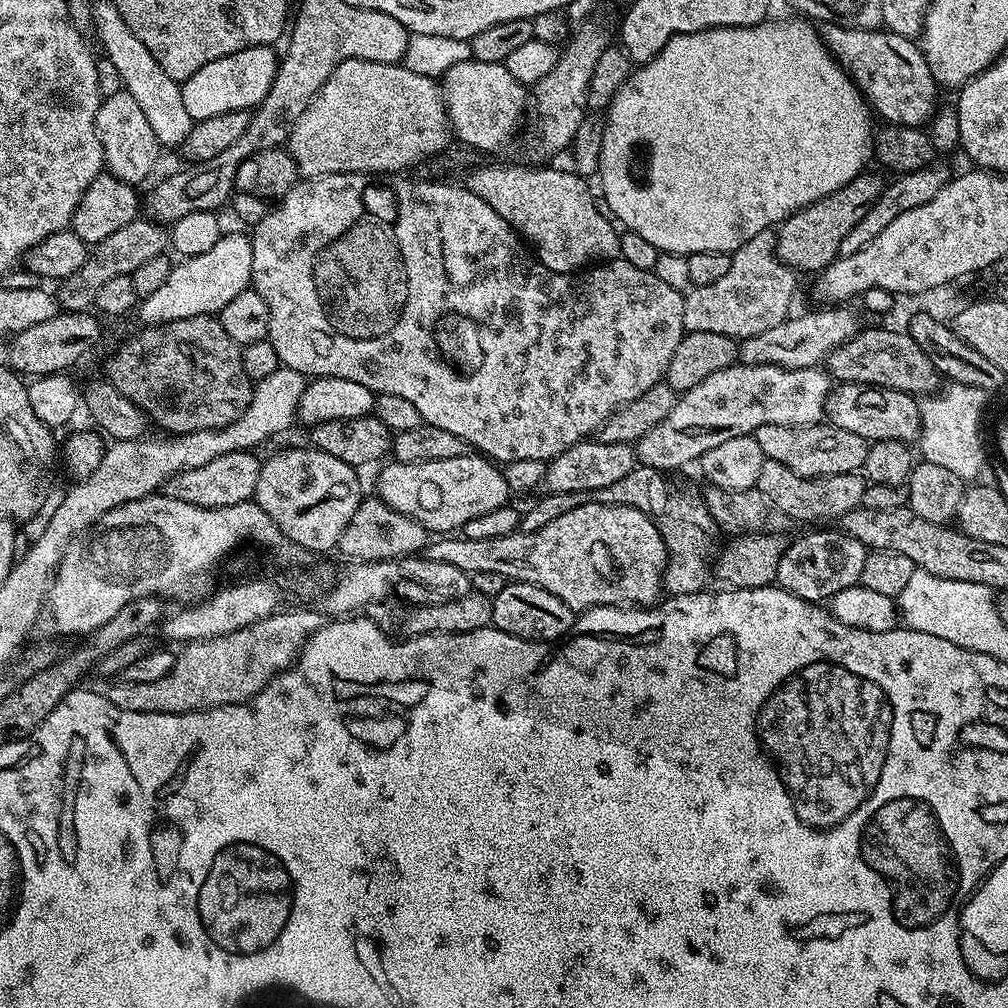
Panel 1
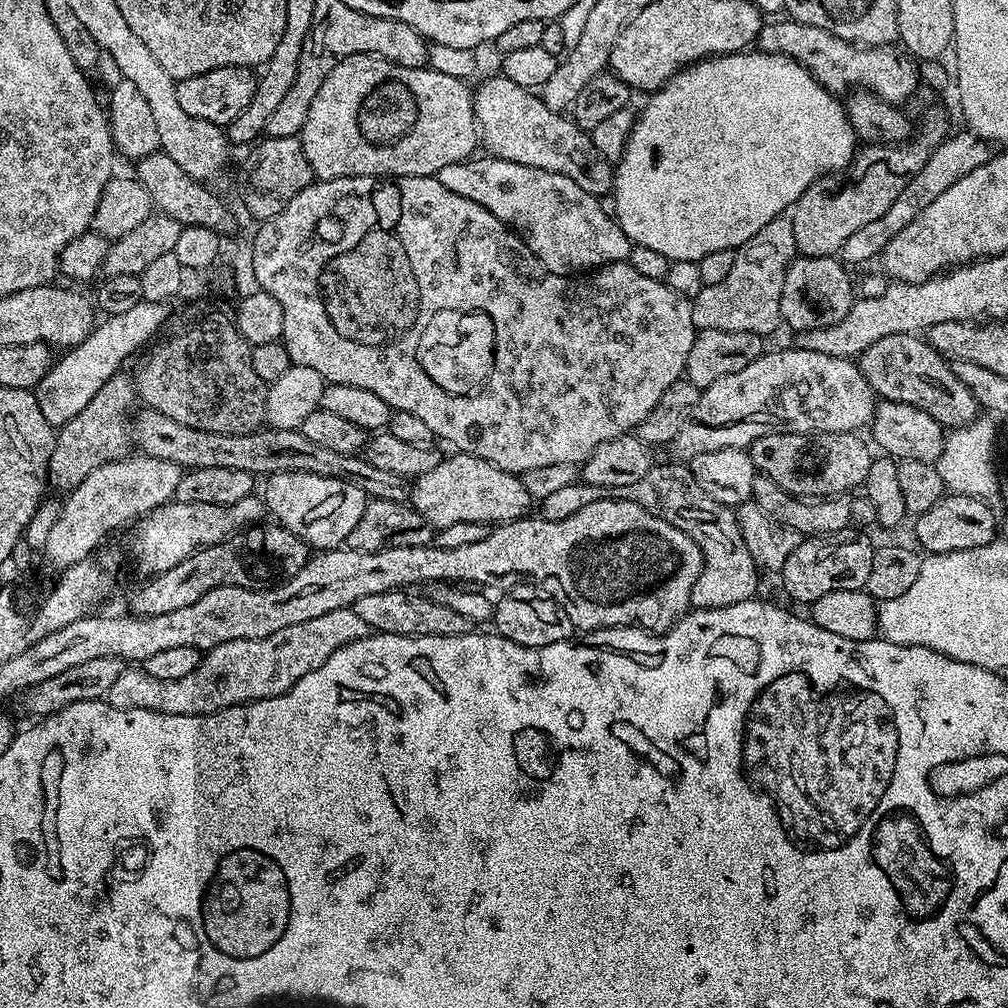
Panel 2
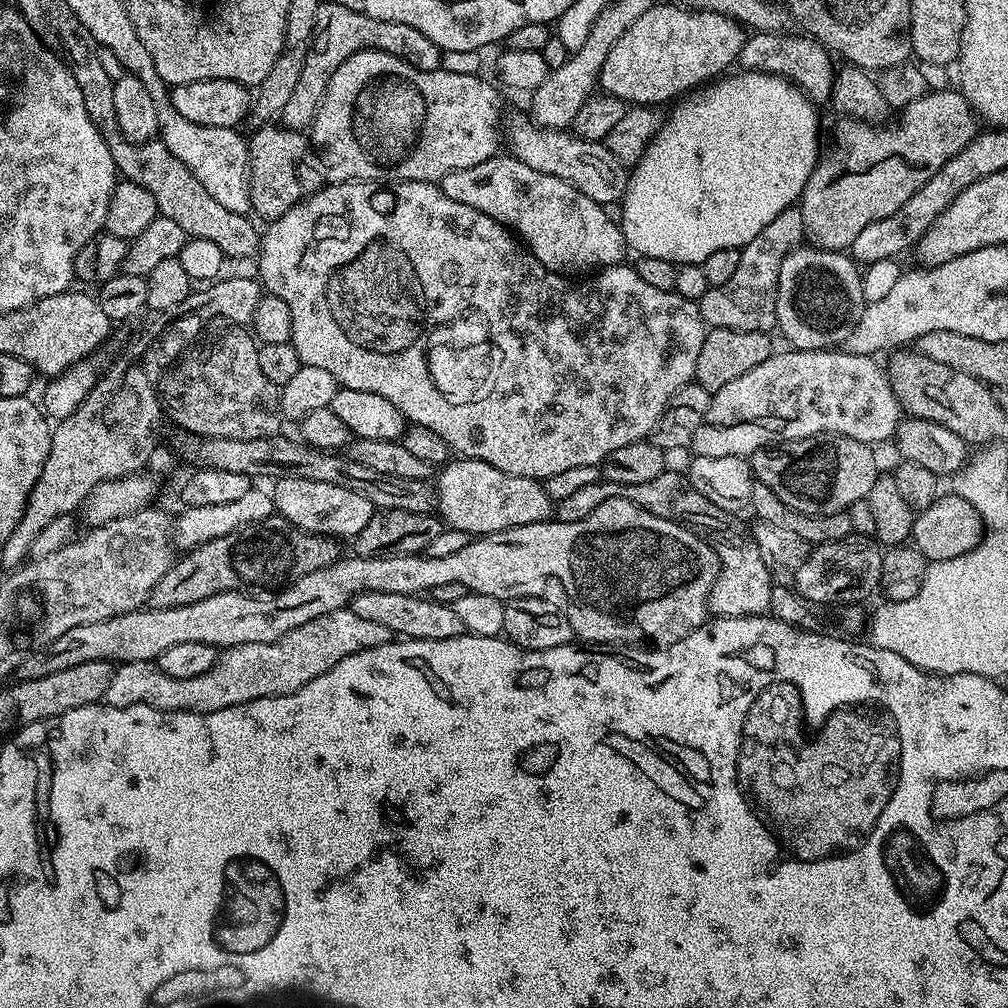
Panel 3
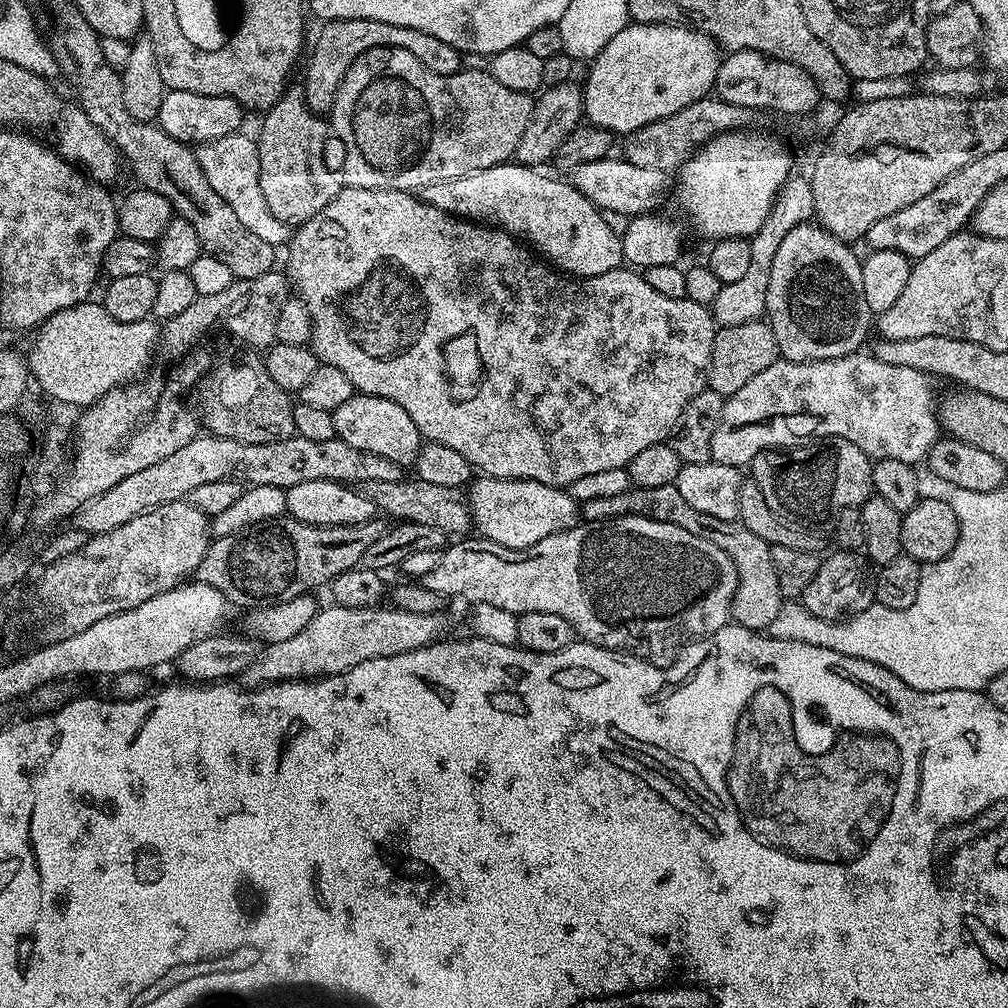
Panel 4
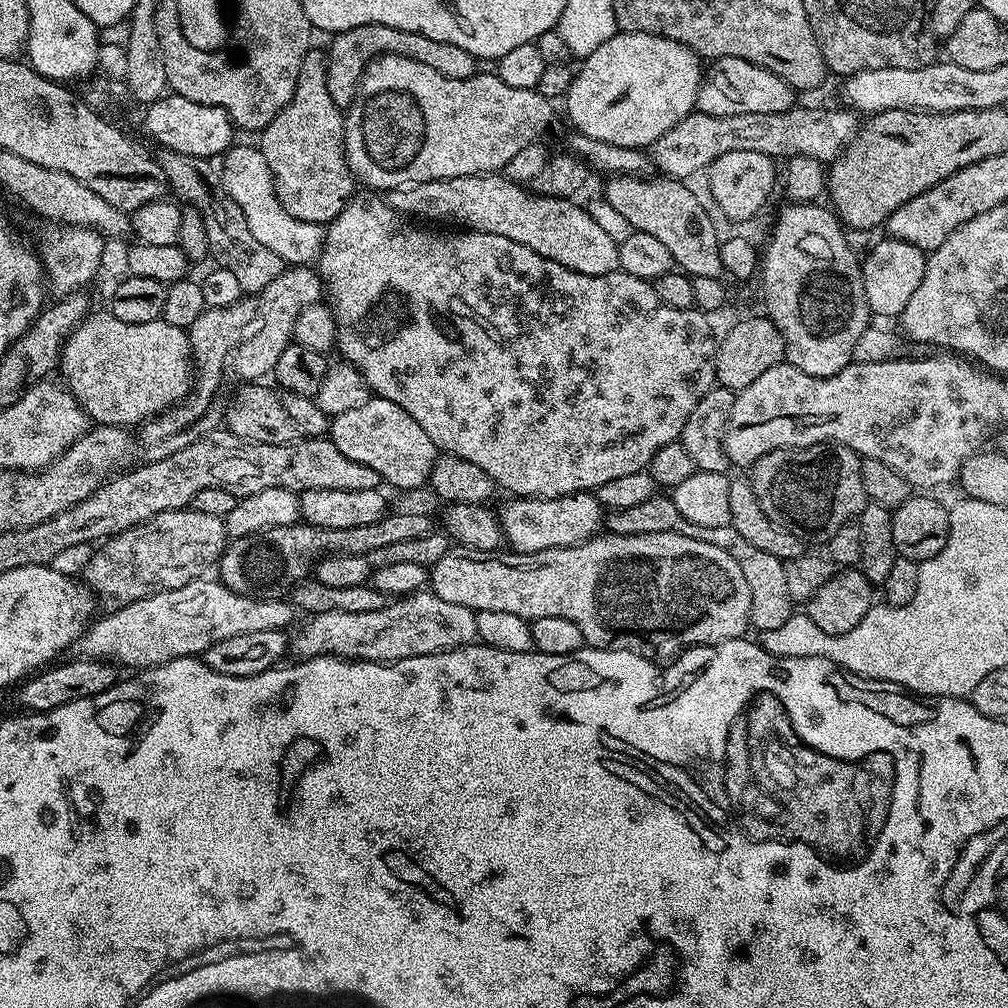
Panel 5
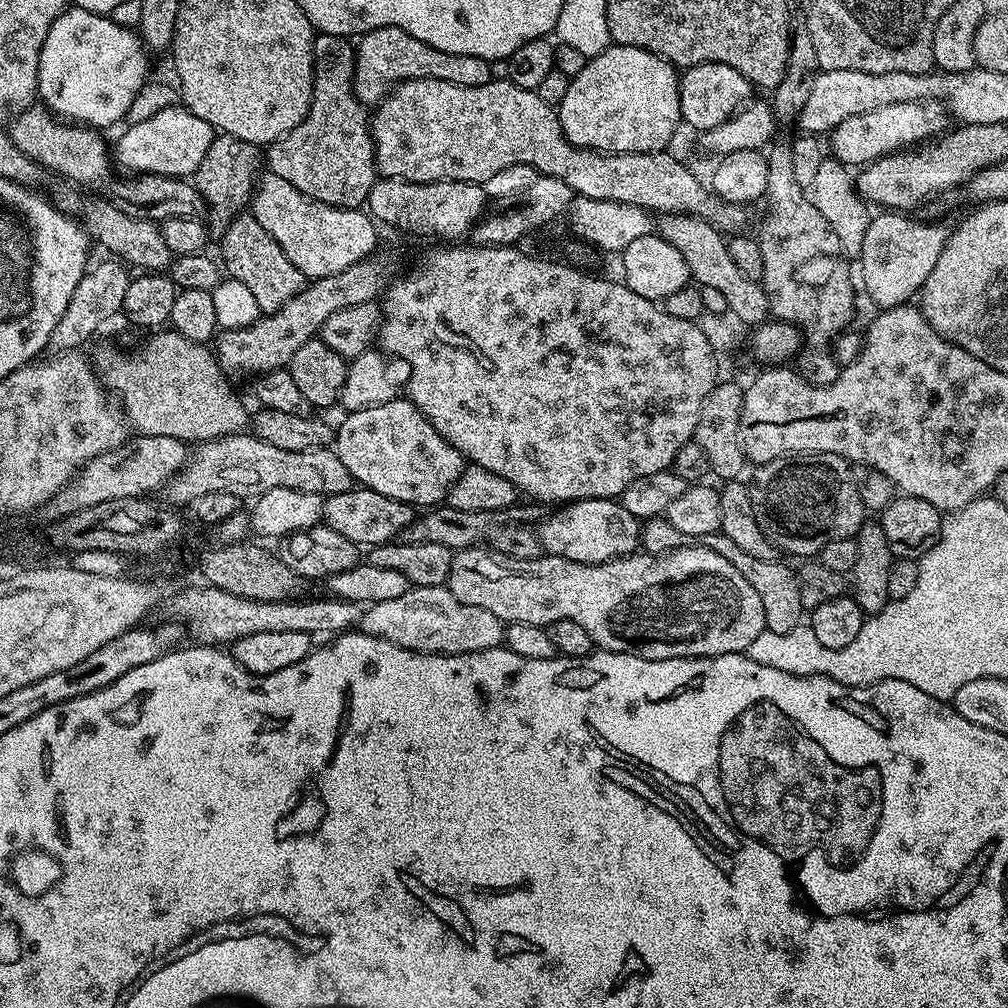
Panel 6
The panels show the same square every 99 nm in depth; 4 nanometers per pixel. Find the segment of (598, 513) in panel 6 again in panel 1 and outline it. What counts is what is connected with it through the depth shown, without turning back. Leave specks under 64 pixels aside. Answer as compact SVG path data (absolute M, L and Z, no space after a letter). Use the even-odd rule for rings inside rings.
M480 454L425 464L391 463L385 463L385 468L377 474L375 495L386 502L386 506L398 510L398 514L414 518L414 522L432 534L455 533L463 529L466 522L482 514L490 514L490 510L498 510L510 500L503 471Z

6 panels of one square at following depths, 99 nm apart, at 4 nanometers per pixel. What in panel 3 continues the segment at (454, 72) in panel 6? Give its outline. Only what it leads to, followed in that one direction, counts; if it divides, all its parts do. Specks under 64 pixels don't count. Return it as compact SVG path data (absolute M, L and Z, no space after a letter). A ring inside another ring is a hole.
M334 2L321 3L312 31L312 44L302 66L302 74L299 75L298 83L282 113L283 127L292 128L295 132L311 129L318 106L326 94L326 86L330 86L330 78L334 78L334 70L338 70L338 66L342 66L346 58L368 48L374 48L378 52L389 52L390 55L400 57L418 70L441 71L442 49L434 42L430 42L426 34L414 30L414 26L370 18L358 10L350 10L350 6L338 6Z

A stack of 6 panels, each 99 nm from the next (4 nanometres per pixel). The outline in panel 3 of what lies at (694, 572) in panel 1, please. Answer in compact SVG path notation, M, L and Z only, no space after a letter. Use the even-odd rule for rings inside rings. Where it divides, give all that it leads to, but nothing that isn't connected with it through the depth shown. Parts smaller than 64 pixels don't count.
M666 470L651 482L637 484L615 484L601 478L598 482L582 486L582 490L555 501L555 519L562 522L582 522L582 518L594 514L594 510L598 510L598 506L602 506L602 502L610 498L626 498L658 518L666 518L689 528L694 535L701 536L712 547L714 554L718 554L720 559L720 573L708 599L708 610L713 617L762 616L769 611L773 583L770 570L766 570L766 562L762 562L755 535L740 521L741 517L737 513L722 510L722 506L714 506L710 498L702 498L702 494L694 490L683 471Z

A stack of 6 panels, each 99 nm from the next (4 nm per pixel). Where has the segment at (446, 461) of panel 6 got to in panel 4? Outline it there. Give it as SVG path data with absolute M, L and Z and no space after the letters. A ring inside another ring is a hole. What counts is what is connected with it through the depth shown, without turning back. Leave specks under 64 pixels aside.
M353 394L342 406L332 411L336 439L354 446L354 450L366 450L366 454L378 454L378 458L390 458L390 462L401 466L413 463L420 449L422 437L410 414L386 398Z

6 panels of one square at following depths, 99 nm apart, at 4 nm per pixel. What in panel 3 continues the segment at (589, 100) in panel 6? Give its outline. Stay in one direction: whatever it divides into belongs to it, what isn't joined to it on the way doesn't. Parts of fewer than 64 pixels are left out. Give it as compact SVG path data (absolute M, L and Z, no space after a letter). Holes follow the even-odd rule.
M656 2L646 10L646 14L642 14L642 18L638 18L638 22L634 22L634 26L626 30L626 34L622 34L622 38L618 38L618 42L614 42L610 54L606 54L606 62L602 62L599 87L628 106L661 106L667 100L680 95L683 97L696 90L691 88L704 83L707 85L727 73L731 69L728 67L737 63L745 39L745 29L727 16L717 12L677 8L672 2Z

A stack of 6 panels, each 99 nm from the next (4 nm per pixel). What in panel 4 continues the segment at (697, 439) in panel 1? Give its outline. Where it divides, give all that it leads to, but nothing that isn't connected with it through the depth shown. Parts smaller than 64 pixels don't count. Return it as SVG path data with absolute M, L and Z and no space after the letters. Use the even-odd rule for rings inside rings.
M853 354L842 358L811 360L810 362L794 362L777 358L773 364L766 366L766 370L762 370L762 374L754 374L754 378L750 378L750 382L746 382L746 386L742 386L742 390L738 390L734 395L725 399L722 418L718 422L718 430L714 430L712 439L712 459L717 460L719 464L743 469L745 466L751 465L753 458L759 452L765 452L767 448L783 450L797 447L801 442L808 442L813 438L835 438L854 442L854 446L861 448L873 461L898 459L899 462L913 466L919 465L919 460L920 463L927 461L929 452L942 436L942 425L938 415L938 396L936 400L935 394L932 393L932 384L933 381L925 372L909 370L907 366L889 366L886 362L878 362L878 358L874 358L871 354Z

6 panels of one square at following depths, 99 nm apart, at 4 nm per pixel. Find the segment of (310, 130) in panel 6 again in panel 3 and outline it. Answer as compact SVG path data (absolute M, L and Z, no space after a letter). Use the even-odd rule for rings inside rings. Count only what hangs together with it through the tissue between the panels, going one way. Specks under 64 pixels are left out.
M264 122L259 127L253 136L247 137L250 202L255 215L271 222L321 188L322 168L317 157L312 157L314 148L304 132L295 132L276 122Z

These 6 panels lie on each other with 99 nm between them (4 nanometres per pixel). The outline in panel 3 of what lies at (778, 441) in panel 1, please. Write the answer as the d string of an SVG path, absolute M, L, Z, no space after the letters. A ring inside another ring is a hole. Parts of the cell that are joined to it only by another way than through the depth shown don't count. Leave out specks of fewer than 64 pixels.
M821 434L768 444L754 450L750 457L752 475L762 486L770 486L774 494L790 510L807 516L829 516L847 512L854 502L870 494L878 475L873 445L863 444L849 436Z

